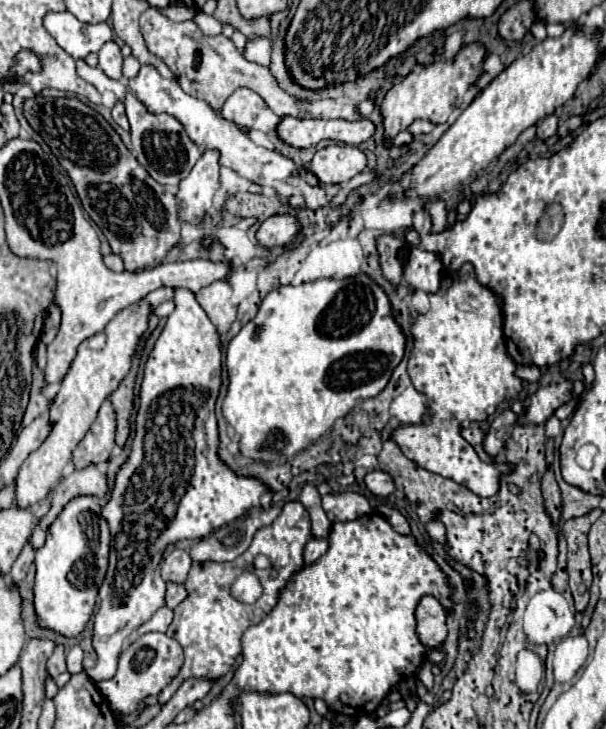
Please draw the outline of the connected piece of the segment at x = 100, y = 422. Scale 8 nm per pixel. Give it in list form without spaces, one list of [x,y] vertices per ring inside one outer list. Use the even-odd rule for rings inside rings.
[[[106,400],[100,406],[98,418],[90,426],[88,434],[78,442],[78,446],[72,452],[72,462],[74,462],[76,470],[82,470],[90,464],[106,462],[114,448],[114,434],[116,434],[114,408],[112,408],[110,400]]]

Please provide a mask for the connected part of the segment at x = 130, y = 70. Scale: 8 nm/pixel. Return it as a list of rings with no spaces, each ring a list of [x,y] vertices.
[[[132,56],[124,58],[124,66],[122,66],[124,78],[134,78],[138,74],[138,70],[140,70],[140,62],[136,62],[136,58],[132,58]]]

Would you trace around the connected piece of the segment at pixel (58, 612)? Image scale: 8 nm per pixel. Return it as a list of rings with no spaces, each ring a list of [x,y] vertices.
[[[74,498],[48,528],[46,544],[36,552],[34,612],[40,628],[54,630],[66,638],[76,638],[86,628],[108,568],[108,556],[110,530],[108,522],[100,520],[98,498]]]

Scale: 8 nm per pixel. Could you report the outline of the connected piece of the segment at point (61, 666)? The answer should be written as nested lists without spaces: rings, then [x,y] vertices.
[[[56,646],[54,648],[54,654],[50,656],[46,670],[48,670],[48,676],[50,678],[56,678],[58,674],[66,672],[66,660],[64,660],[64,648],[62,646]]]

